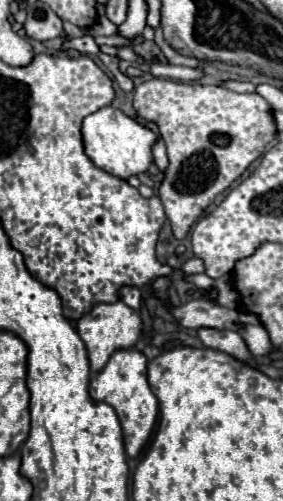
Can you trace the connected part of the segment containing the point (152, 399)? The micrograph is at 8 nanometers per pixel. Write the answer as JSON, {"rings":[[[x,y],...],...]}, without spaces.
{"rings":[[[132,348],[118,350],[110,356],[108,364],[98,374],[94,374],[90,380],[90,396],[94,400],[110,404],[116,410],[118,420],[124,430],[126,454],[130,458],[137,457],[145,448],[148,440],[151,439],[152,430],[154,430],[154,424],[158,418],[158,400],[148,386],[146,368],[148,368],[148,360],[142,352],[132,350]]]}

